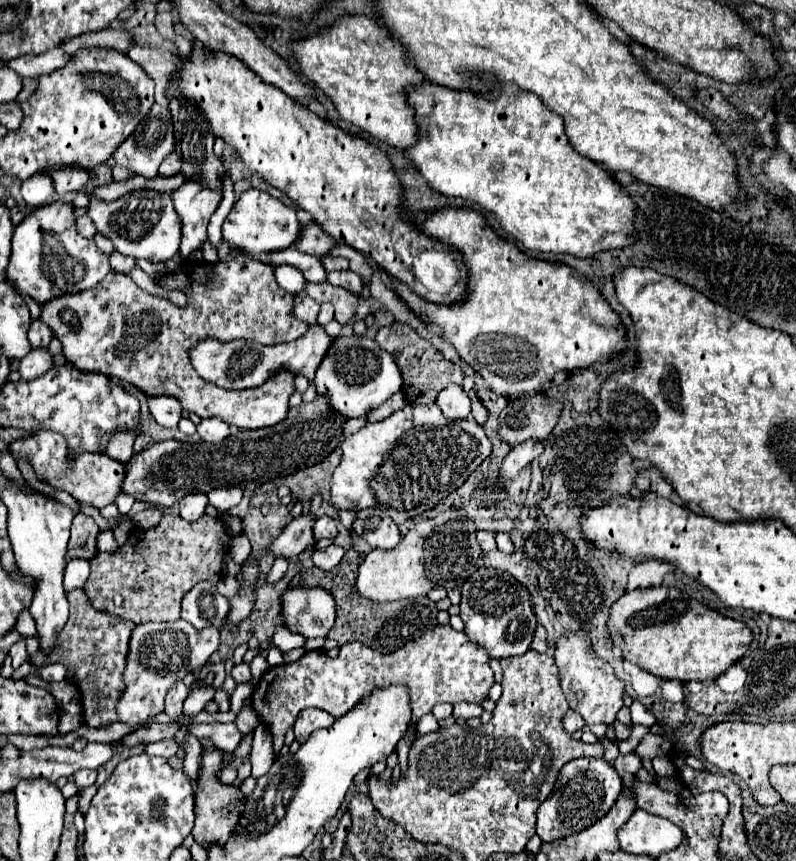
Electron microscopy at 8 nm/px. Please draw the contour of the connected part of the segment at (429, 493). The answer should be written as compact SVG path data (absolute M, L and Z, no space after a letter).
M406 405L404 409L378 423L366 423L358 433L342 441L342 461L332 475L330 501L336 511L388 507L388 515L394 519L394 523L402 525L412 517L420 517L430 507L440 503L446 495L456 491L470 477L470 473L490 455L490 449L490 441L486 439L486 433L478 423L470 423L466 419L444 419L442 411L436 405Z

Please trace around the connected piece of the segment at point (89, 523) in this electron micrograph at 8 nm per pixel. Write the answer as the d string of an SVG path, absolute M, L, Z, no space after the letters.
M84 513L76 515L74 523L72 523L72 537L68 543L68 559L74 559L74 557L92 559L98 553L98 549L96 549L98 531L100 529L92 517L88 517Z

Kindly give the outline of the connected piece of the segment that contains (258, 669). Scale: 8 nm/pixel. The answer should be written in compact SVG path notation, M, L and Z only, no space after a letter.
M260 654L256 655L249 663L251 673L256 680L259 680L262 675L270 668L266 658Z

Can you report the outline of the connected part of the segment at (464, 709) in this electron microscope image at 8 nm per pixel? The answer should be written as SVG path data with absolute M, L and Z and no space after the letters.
M456 703L454 705L454 711L452 711L452 715L456 717L456 719L478 719L480 715L484 713L484 709L482 709L482 705L474 705L474 703Z

